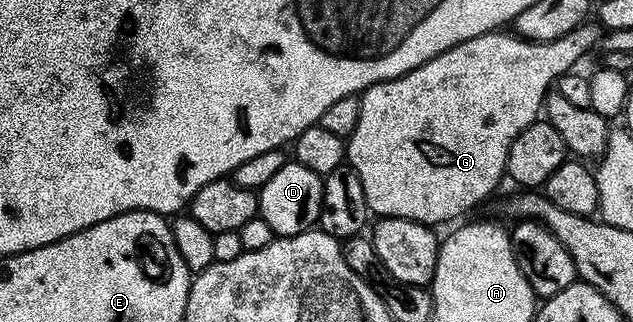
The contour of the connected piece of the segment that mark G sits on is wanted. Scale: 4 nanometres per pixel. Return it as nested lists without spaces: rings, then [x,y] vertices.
[[[586,22],[581,28],[575,28],[575,30],[570,34],[566,34],[562,38],[558,38],[557,40],[551,40],[550,42],[534,42],[533,40],[524,40],[522,37],[515,35],[508,30],[483,32],[483,34],[478,38],[470,38],[466,42],[462,42],[458,46],[454,46],[450,50],[446,50],[442,54],[438,54],[436,57],[434,57],[434,59],[427,60],[427,62],[425,62],[422,66],[418,66],[414,70],[410,70],[406,74],[402,74],[398,78],[394,78],[393,80],[380,80],[374,86],[365,88],[362,95],[360,96],[360,113],[358,114],[358,126],[354,126],[354,134],[352,136],[347,137],[346,140],[346,160],[347,163],[352,165],[352,169],[355,170],[355,172],[358,174],[359,180],[362,181],[362,190],[366,190],[366,202],[368,203],[369,213],[375,214],[377,217],[380,218],[386,216],[397,216],[398,218],[406,218],[407,220],[417,220],[419,224],[427,224],[429,226],[441,226],[440,224],[446,223],[447,220],[457,219],[456,221],[459,221],[461,218],[464,218],[459,218],[459,216],[464,216],[467,214],[468,211],[471,210],[471,208],[478,207],[479,204],[482,203],[483,200],[486,199],[487,196],[490,195],[491,192],[499,186],[500,179],[502,181],[505,179],[508,170],[508,155],[510,154],[510,146],[514,146],[514,138],[518,138],[518,134],[522,134],[522,130],[526,130],[526,126],[530,126],[531,124],[536,123],[538,117],[541,115],[544,106],[544,98],[548,95],[550,89],[553,87],[554,81],[559,77],[565,76],[566,73],[573,71],[573,69],[577,67],[576,63],[578,63],[579,60],[582,59],[583,56],[586,55],[587,52],[595,46],[595,44],[597,47],[597,45],[601,43],[601,29],[597,27],[595,23],[593,24],[594,25],[592,25],[592,22]]]

